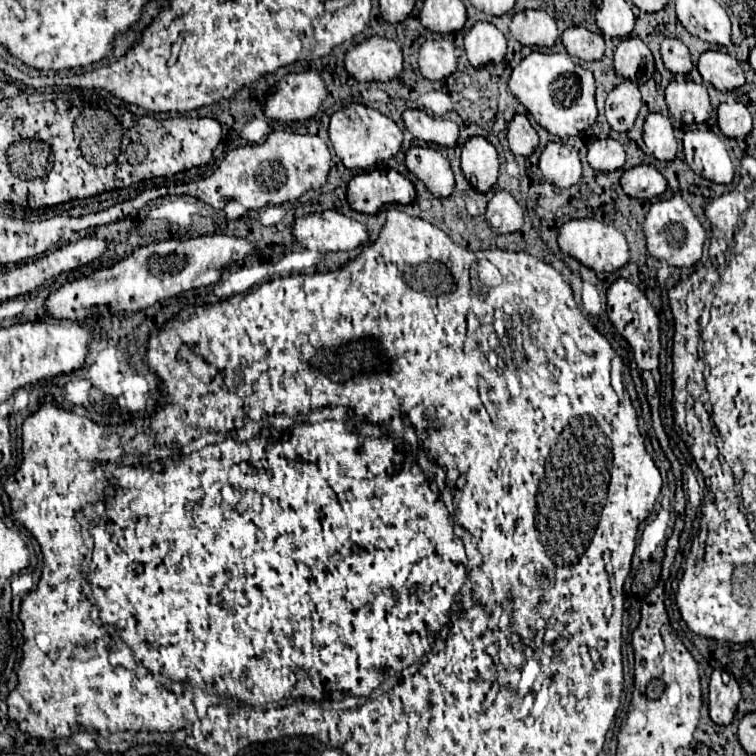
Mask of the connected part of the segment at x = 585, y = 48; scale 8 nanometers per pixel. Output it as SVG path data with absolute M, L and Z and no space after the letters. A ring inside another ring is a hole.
M583 26L569 28L561 36L567 52L579 60L599 60L605 52L605 42L601 34L595 34Z

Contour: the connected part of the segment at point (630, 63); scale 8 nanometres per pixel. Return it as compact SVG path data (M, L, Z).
M625 38L615 48L615 56L613 56L615 72L635 84L641 84L641 72L643 72L641 60L643 58L647 58L651 64L651 52L645 46L645 42L639 38Z

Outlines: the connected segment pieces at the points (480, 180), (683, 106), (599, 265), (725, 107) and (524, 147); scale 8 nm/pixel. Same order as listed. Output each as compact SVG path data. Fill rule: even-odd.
M481 136L469 138L461 152L461 170L465 178L477 178L475 188L479 192L489 192L495 186L499 174L499 156L493 144Z
M689 80L671 82L665 90L665 102L667 102L669 114L677 122L682 122L685 112L691 113L697 124L705 122L711 114L711 102L709 102L707 88L697 82L689 82Z
M593 218L565 222L559 228L559 248L595 272L615 272L629 262L629 244L623 232L611 224Z
M741 102L721 104L717 116L719 128L727 138L745 138L751 132L751 114Z
M515 116L509 122L507 138L509 138L511 152L517 156L525 156L525 158L529 158L539 144L539 136L535 128L531 126L531 122L527 120L527 116Z

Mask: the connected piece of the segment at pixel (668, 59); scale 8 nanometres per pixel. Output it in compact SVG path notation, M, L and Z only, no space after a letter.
M665 38L661 44L661 56L665 62L665 68L673 74L689 74L693 64L691 64L691 54L687 46L679 38Z

